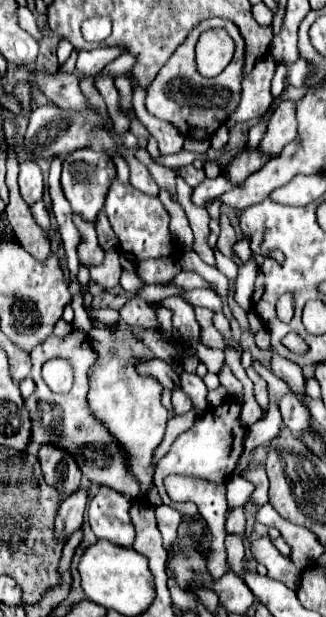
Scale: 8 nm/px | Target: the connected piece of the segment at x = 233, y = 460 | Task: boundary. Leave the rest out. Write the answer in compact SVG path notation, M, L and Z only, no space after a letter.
M228 397L220 407L208 407L196 421L194 425L184 431L170 447L170 451L158 461L156 465L156 475L154 475L154 485L160 493L162 503L174 507L178 513L188 515L190 517L198 517L198 507L190 501L186 503L176 503L172 501L166 491L164 491L164 479L168 475L186 475L186 477L196 477L196 479L204 479L216 485L222 485L226 477L232 475L232 471L236 469L240 455L244 451L244 435L246 435L246 427L240 423L240 411L242 411L242 401L238 397Z

